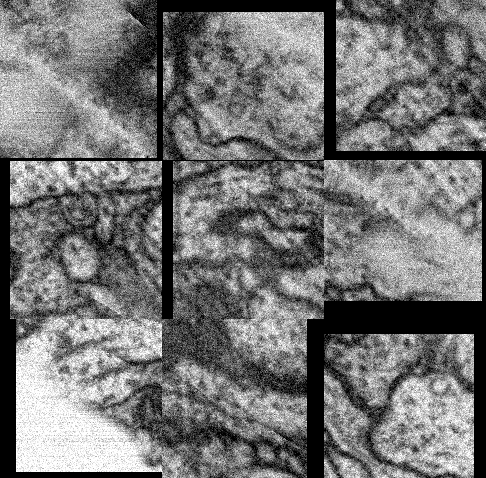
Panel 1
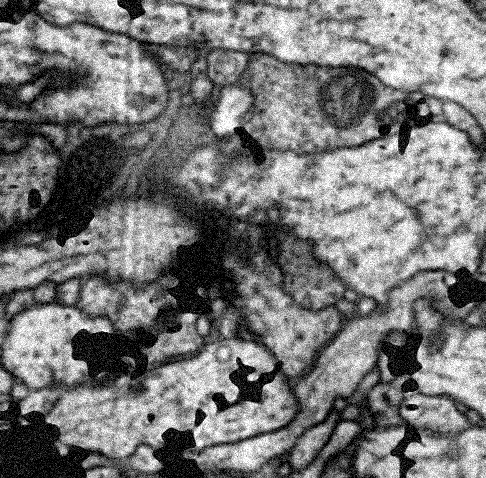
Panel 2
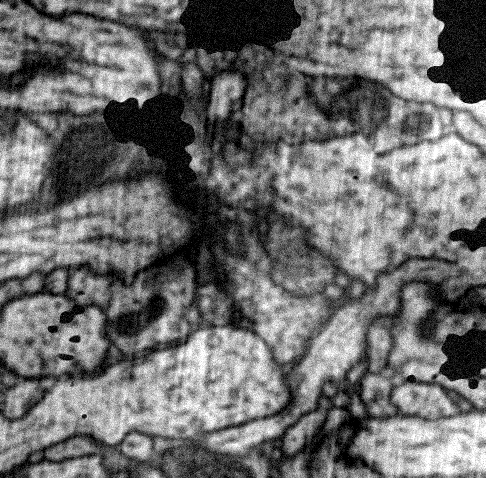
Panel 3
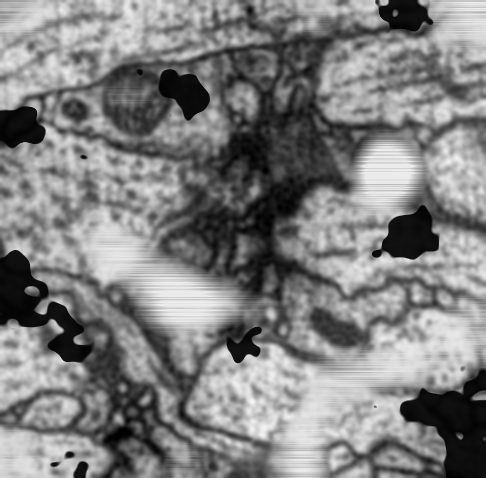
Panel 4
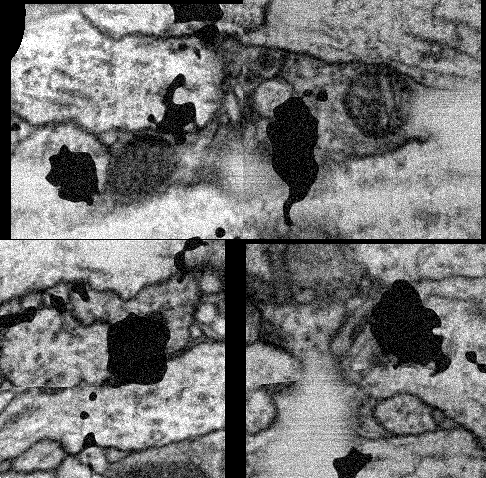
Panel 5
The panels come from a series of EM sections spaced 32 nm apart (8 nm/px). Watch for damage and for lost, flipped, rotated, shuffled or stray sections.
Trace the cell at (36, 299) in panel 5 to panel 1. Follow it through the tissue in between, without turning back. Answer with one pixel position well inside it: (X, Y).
(267, 453)

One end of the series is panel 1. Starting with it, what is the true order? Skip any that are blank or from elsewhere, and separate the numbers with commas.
1, 2, 3, 4, 5

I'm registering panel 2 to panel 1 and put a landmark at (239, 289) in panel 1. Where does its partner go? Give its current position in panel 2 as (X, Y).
(67, 146)

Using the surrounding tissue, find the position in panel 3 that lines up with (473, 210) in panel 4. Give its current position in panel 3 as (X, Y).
(2, 198)

